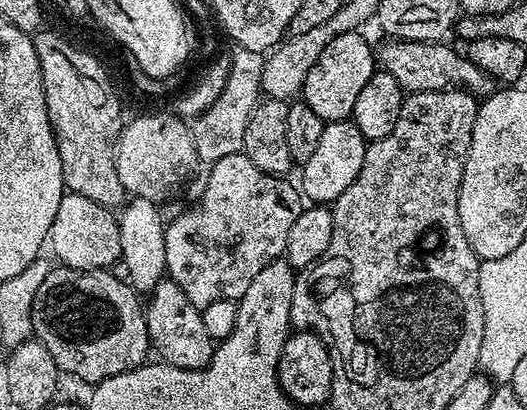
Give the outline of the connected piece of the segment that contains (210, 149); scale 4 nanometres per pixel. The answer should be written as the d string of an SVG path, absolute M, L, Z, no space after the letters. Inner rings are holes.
M236 45L231 48L230 57L230 73L228 73L228 81L226 81L224 90L209 109L195 118L190 125L198 160L208 165L222 157L236 155L242 151L248 118L262 97L265 54Z

